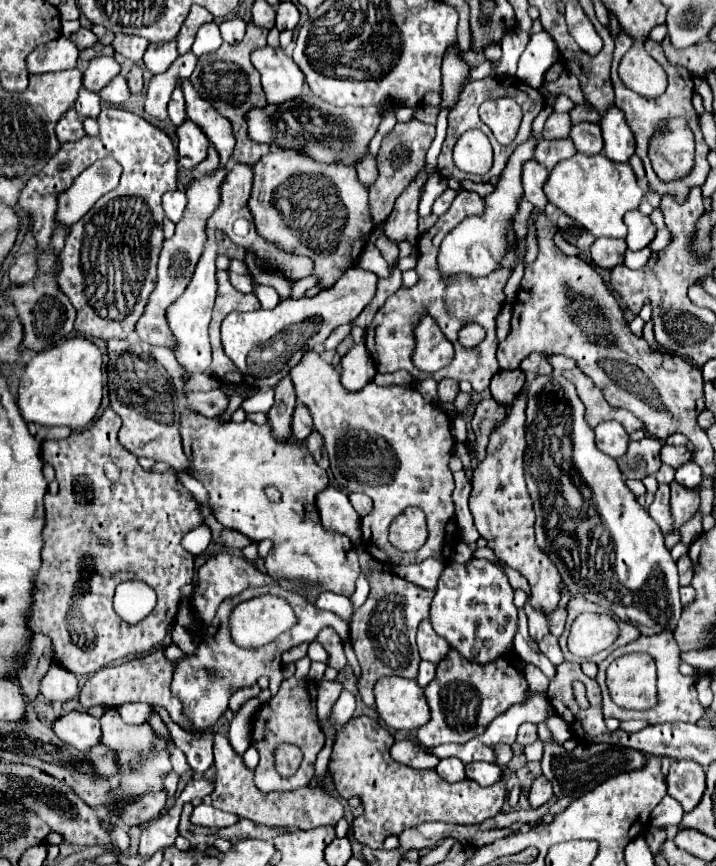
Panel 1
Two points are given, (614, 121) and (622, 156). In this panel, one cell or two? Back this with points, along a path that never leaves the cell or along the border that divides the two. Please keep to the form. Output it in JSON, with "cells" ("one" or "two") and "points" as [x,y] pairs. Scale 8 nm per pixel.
{"cells":"one","points":[[614,148]]}

